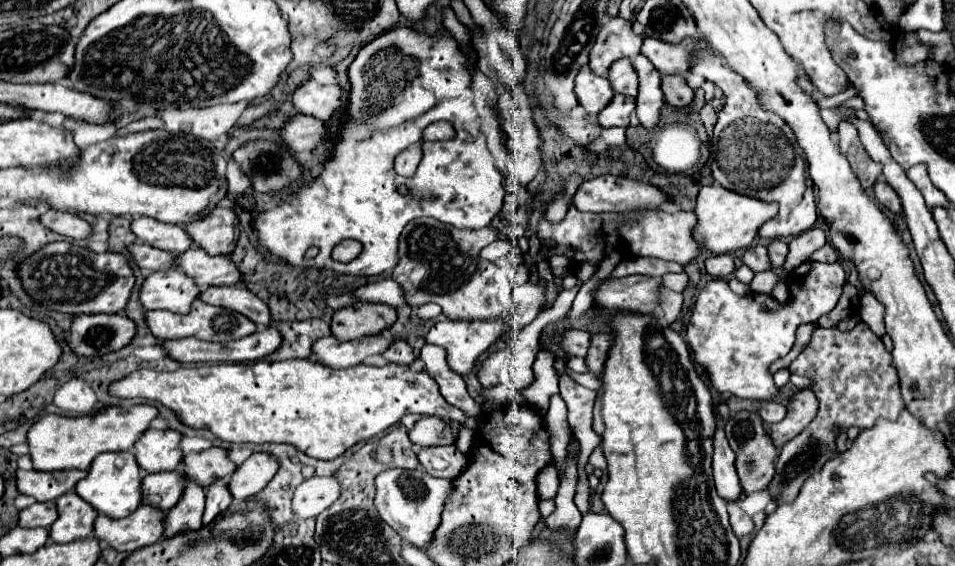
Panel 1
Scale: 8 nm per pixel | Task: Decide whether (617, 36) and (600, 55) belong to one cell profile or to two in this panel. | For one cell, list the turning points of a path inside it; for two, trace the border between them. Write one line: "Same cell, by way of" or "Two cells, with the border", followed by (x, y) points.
Same cell, by way of (606, 48)

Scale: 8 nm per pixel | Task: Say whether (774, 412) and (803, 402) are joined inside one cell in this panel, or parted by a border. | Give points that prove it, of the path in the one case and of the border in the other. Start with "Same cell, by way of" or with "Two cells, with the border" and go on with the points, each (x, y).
Two cells, with the border (764, 423), (774, 424), (777, 422), (781, 422), (781, 420), (783, 420), (783, 418), (785, 418), (786, 416), (786, 406)

